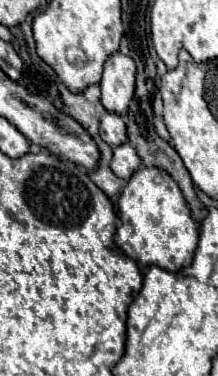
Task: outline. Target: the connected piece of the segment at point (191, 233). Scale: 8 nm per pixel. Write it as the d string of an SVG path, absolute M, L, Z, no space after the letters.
M139 168L119 196L119 224L115 232L115 244L123 256L135 260L141 268L159 266L167 272L177 272L193 260L193 248L197 248L197 222L191 218L189 206L171 180L171 176L159 168Z

